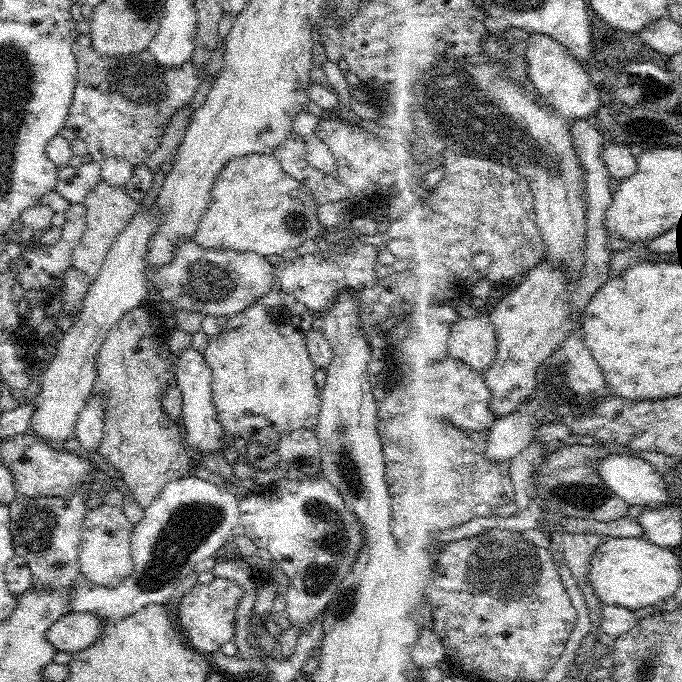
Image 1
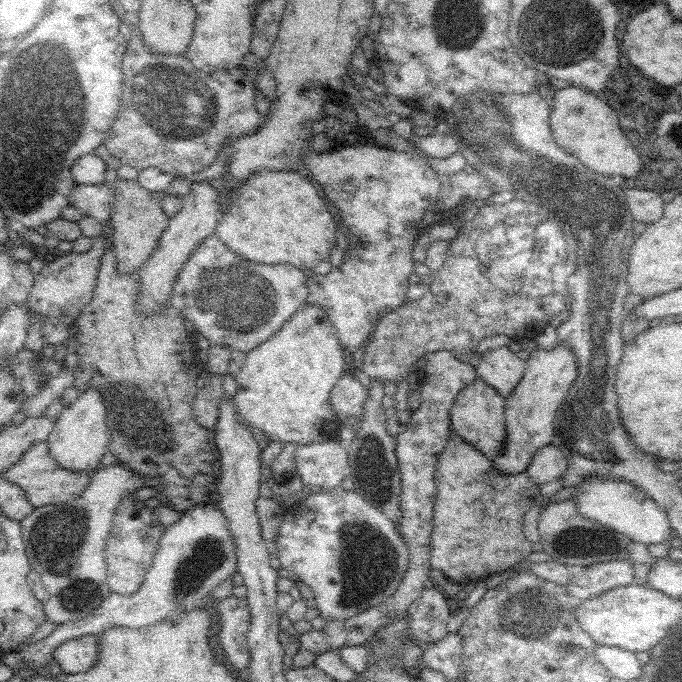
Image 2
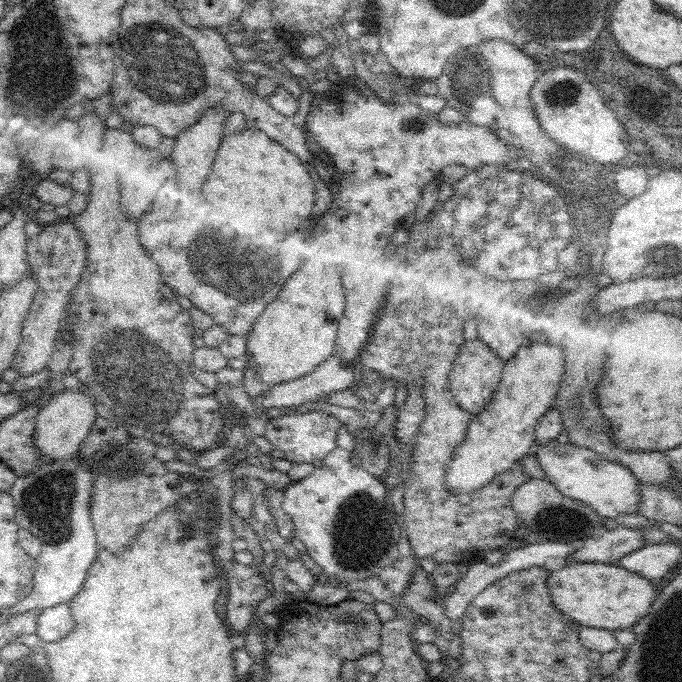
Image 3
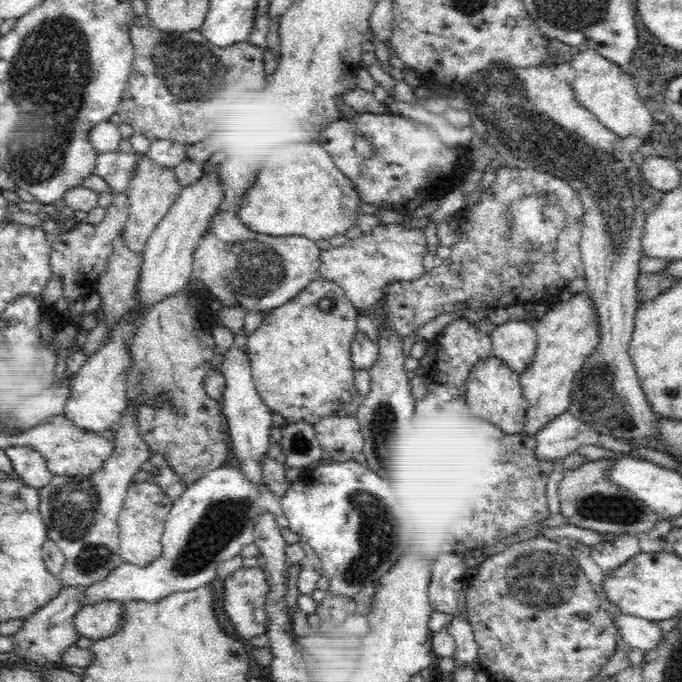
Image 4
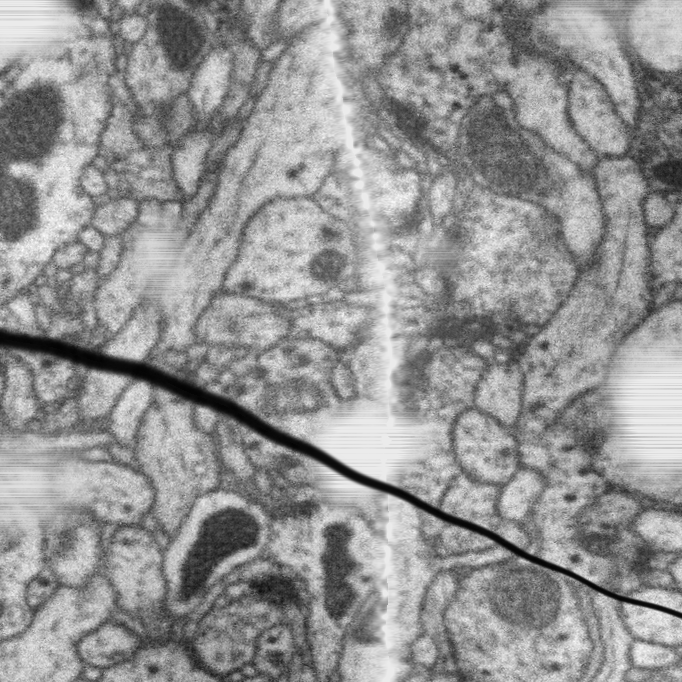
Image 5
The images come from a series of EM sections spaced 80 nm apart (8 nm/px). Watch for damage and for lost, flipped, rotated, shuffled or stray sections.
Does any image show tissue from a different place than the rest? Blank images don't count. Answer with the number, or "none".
none

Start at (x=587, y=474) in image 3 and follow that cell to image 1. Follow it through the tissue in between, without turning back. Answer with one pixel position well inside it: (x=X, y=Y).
(x=635, y=481)

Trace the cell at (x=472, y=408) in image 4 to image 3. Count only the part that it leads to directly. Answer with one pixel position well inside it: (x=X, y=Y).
(x=477, y=373)

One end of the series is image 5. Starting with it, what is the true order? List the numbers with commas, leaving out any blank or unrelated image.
5, 1, 4, 2, 3

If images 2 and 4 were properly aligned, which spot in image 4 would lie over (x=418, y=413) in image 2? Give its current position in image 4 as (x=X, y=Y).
(x=431, y=381)

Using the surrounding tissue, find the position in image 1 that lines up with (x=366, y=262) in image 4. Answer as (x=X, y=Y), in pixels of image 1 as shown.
(x=320, y=270)

